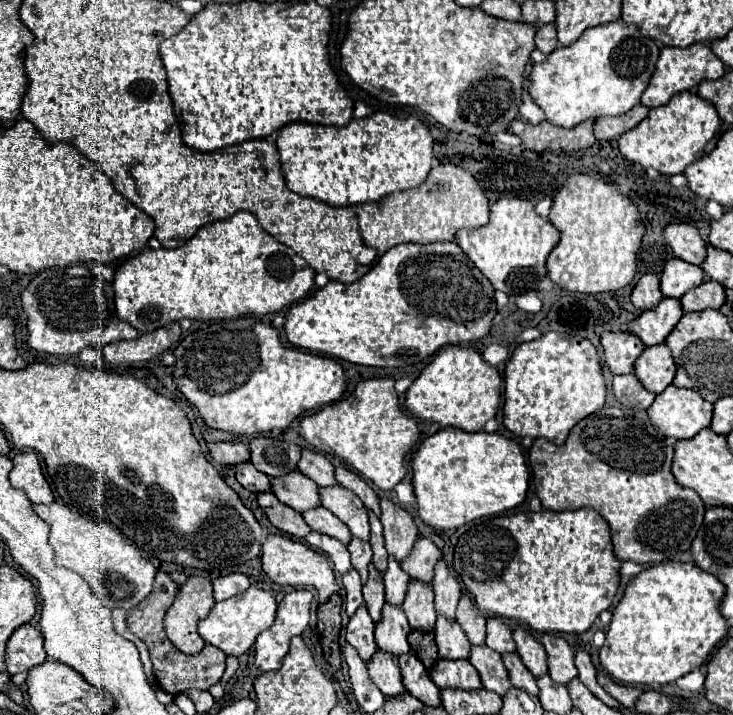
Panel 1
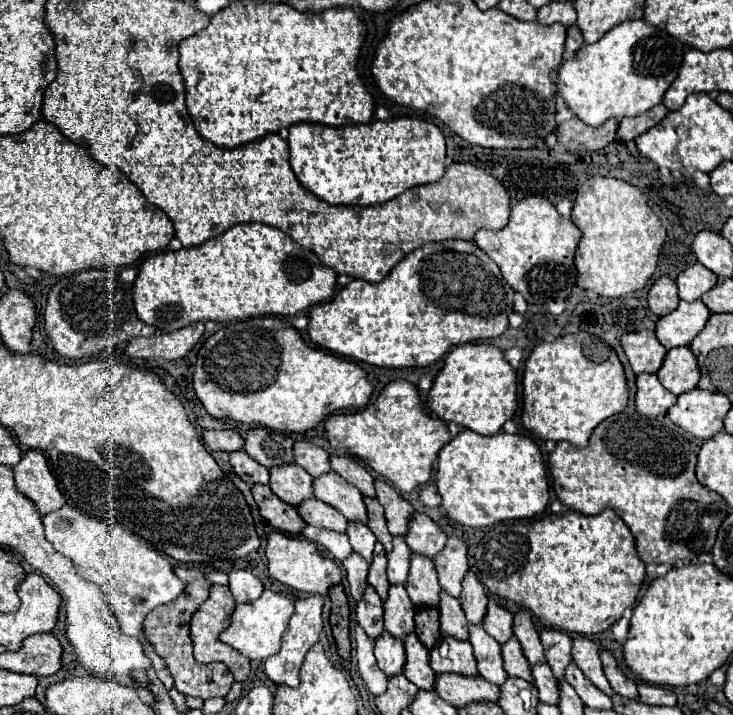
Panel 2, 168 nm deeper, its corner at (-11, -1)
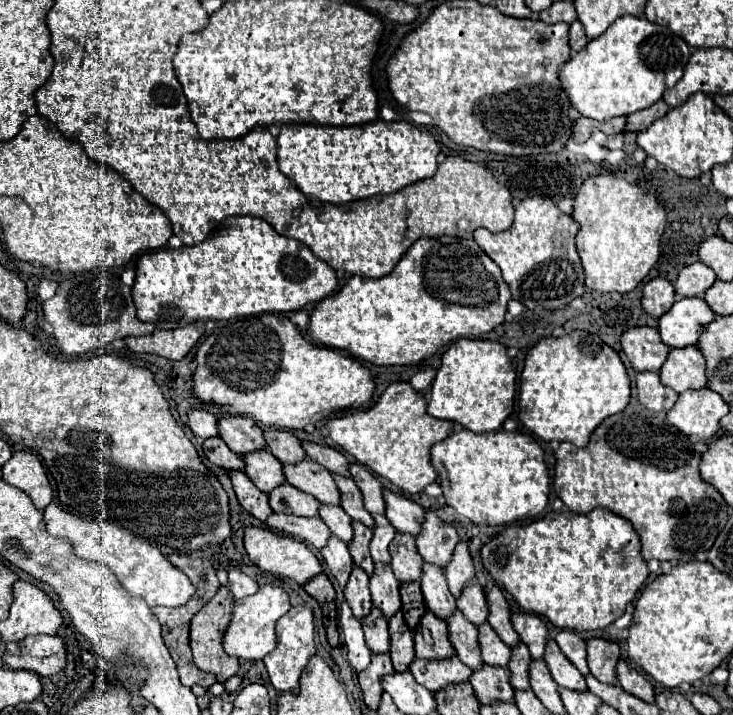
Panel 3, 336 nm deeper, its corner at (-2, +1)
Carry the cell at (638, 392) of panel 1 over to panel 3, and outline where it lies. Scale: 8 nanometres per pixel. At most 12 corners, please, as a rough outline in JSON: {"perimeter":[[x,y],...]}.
{"perimeter":[[658,373],[636,375],[638,401],[650,411],[670,411],[678,393]]}

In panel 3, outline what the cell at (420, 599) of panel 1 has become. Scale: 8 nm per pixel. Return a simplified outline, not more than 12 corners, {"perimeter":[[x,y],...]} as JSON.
{"perimeter":[[396,533],[390,543],[398,581],[418,581],[422,557],[412,535]]}

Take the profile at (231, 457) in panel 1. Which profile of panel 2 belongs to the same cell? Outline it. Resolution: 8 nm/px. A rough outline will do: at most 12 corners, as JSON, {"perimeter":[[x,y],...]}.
{"perimeter":[[233,429],[205,431],[213,451],[243,451],[243,437]]}

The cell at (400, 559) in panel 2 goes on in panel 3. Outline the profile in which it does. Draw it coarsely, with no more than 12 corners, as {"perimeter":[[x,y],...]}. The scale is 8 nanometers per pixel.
{"perimeter":[[384,515],[374,517],[370,555],[374,563],[390,563],[388,545],[396,531]]}

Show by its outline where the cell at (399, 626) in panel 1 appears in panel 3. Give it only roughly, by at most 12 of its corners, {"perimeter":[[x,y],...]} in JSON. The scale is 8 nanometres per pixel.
{"perimeter":[[376,563],[370,575],[372,603],[392,617],[400,611],[392,567]]}

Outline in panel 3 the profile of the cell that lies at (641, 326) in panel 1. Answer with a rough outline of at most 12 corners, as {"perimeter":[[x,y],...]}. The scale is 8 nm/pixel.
{"perimeter":[[700,297],[660,317],[668,347],[696,345],[716,313]]}

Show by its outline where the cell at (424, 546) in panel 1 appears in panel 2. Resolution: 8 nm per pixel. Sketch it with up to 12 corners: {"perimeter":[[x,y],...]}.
{"perimeter":[[415,513],[405,543],[435,559],[447,535],[427,515]]}

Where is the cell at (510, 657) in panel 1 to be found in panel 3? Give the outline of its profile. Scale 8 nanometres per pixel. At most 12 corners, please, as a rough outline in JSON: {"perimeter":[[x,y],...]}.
{"perimeter":[[488,623],[478,627],[484,663],[508,667],[510,647]]}

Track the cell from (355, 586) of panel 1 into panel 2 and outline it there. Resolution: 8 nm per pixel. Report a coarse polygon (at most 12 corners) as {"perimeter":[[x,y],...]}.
{"perimeter":[[353,553],[343,561],[351,595],[361,601],[369,563]]}

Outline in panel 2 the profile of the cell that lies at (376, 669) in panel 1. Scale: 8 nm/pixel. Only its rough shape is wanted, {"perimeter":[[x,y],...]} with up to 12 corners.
{"perimeter":[[387,631],[375,641],[379,669],[387,677],[403,673],[403,641]]}

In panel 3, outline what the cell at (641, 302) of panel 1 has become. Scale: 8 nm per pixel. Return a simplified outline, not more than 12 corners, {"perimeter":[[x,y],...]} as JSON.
{"perimeter":[[668,279],[644,285],[642,307],[652,317],[670,311],[676,291]]}

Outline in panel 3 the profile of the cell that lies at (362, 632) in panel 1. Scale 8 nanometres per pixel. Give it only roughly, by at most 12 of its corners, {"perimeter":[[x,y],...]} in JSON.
{"perimeter":[[358,565],[344,597],[358,619],[372,609],[368,575]]}

